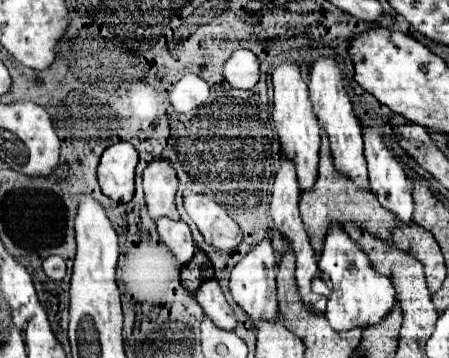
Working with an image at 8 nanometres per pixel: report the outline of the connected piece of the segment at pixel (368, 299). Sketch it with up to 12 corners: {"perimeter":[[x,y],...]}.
{"perimeter":[[333,225],[319,269],[333,285],[335,331],[365,329],[395,307],[391,281]]}

